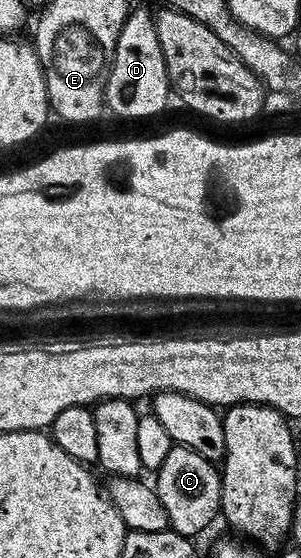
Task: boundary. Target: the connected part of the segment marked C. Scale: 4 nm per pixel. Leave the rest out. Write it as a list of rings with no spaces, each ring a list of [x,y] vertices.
[[[172,445],[169,456],[165,456],[165,464],[154,471],[153,485],[161,504],[165,508],[165,516],[170,529],[194,539],[214,518],[218,519],[223,504],[223,480],[216,463],[205,456],[193,452],[184,446]]]

